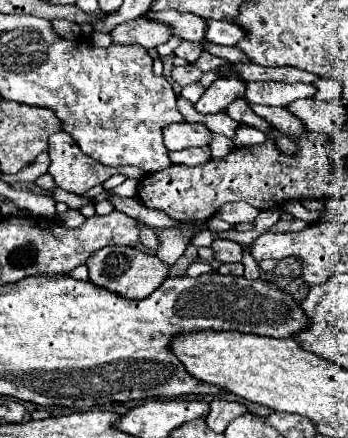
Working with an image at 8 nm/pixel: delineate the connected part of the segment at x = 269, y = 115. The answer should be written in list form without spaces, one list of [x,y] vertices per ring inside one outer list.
[[[249,103],[249,107],[253,109],[253,113],[257,113],[267,123],[275,125],[277,129],[281,129],[287,135],[301,135],[305,131],[303,123],[283,107],[263,107],[263,105],[255,105],[255,103]]]

